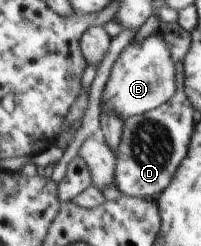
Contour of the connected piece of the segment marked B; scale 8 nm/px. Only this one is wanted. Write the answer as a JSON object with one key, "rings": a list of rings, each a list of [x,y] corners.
{"rings":[[[159,32],[125,49],[118,57],[106,84],[100,109],[101,112],[115,111],[126,120],[169,103],[178,92],[179,68],[176,59],[173,59],[173,50],[168,39]]]}

